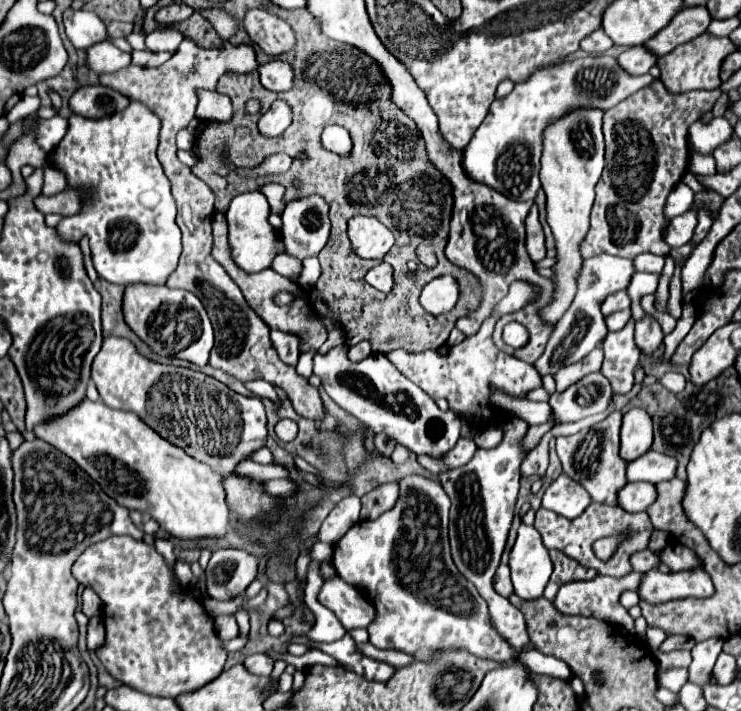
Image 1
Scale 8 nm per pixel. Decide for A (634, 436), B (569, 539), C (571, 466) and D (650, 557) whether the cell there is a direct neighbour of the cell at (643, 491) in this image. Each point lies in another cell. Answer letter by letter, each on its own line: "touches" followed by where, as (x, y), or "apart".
A: apart
B: touches (629, 511)
C: touches (617, 492)
D: apart

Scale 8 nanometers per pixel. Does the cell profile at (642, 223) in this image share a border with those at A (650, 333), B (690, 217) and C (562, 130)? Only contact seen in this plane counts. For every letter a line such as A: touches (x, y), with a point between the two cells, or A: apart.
A: apart
B: touches (666, 243)
C: touches (595, 186)

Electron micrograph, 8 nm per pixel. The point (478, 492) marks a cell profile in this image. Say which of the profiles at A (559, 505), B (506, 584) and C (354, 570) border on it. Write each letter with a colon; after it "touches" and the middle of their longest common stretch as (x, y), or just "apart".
A: apart
B: touches (494, 587)
C: touches (481, 597)

